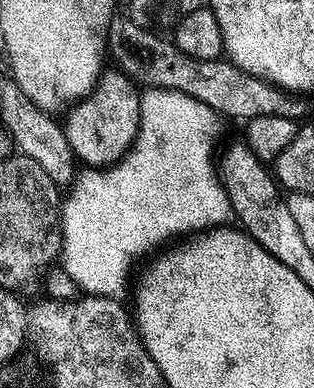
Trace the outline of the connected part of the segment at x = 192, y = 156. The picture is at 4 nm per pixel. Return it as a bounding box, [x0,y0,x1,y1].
[62,89,233,300]

